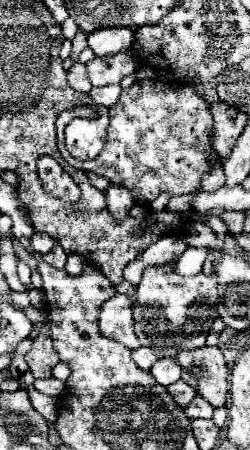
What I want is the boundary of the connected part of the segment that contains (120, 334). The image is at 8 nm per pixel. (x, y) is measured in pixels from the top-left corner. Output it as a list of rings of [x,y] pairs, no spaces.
[[[116,295],[100,309],[100,331],[104,337],[110,337],[130,349],[138,349],[140,341],[134,335],[134,319],[132,319],[134,297]]]

